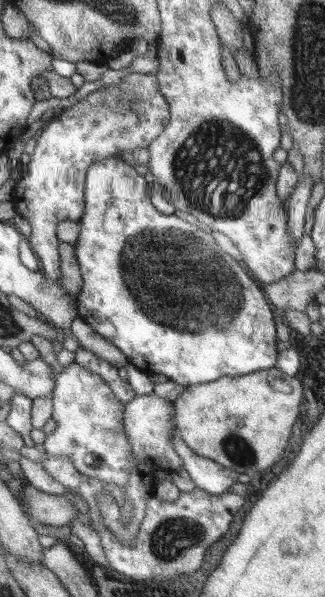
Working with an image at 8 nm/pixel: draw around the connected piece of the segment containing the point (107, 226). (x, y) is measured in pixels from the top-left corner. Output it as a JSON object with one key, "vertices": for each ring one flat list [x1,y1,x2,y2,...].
{"vertices":[[109,157,89,167,89,211,85,211,85,219,79,219,81,231,73,245,83,277,75,305,77,319,117,347,127,363,141,373,163,375,179,387,275,369,279,359,275,349,277,335,271,307,261,289,243,273,239,261,217,249,215,241,205,239,201,255,201,231,197,225,185,223,175,215,163,215,149,203,149,195,151,189,145,185,145,179,125,165,121,157]]}

